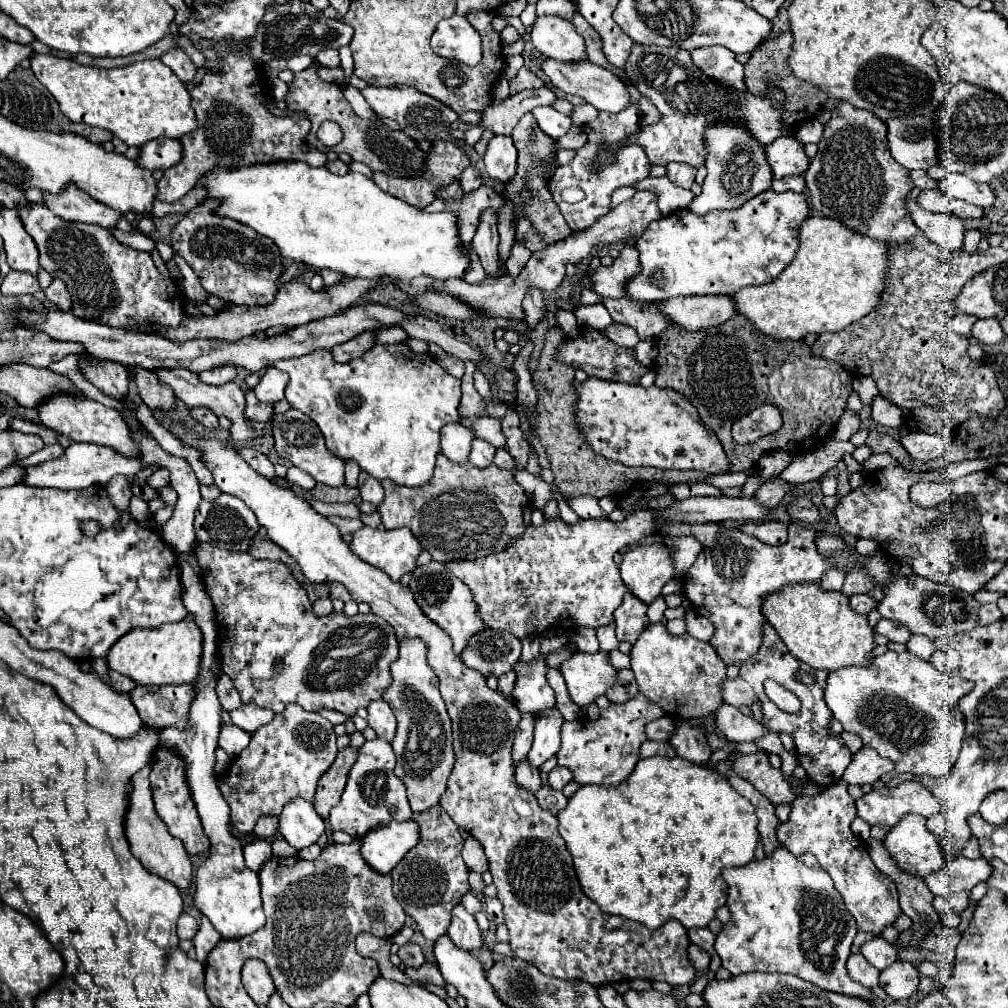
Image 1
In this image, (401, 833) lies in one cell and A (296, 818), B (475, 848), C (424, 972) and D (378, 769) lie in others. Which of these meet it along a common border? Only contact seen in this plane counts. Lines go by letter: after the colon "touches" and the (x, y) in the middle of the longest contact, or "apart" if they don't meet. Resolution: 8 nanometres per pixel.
A: apart
B: apart
C: apart
D: touches (384, 824)

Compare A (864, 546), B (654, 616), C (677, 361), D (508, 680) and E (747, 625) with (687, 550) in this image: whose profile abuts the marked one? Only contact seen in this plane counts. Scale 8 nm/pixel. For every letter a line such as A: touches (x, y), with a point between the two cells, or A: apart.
A: apart
B: apart
C: apart
D: apart
E: touches (696, 539)

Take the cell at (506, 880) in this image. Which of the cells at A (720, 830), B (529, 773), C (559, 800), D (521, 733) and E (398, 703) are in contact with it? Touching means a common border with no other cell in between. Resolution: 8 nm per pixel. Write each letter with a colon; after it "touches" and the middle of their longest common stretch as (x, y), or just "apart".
A: touches (577, 875)
B: touches (519, 785)
C: touches (542, 808)
D: touches (513, 739)
E: touches (444, 703)

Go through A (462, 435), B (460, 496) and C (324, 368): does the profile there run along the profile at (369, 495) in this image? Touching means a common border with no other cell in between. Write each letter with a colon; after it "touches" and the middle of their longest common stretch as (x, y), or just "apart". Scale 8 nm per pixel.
A: apart
B: touches (383, 493)
C: touches (371, 475)

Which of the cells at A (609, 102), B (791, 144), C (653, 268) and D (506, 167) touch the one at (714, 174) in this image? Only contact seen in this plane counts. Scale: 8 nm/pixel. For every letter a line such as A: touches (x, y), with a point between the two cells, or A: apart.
A: apart
B: touches (768, 163)
C: touches (729, 209)
D: apart

